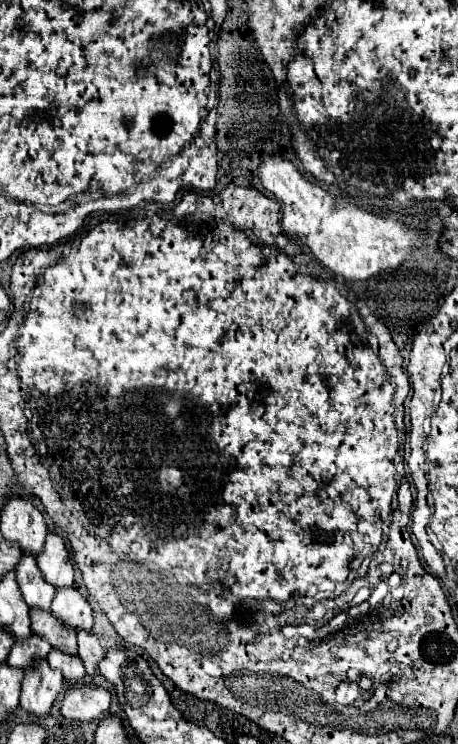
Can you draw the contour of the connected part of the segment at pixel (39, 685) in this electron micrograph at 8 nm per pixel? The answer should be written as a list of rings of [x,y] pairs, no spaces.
[[[46,659],[34,661],[22,679],[20,707],[30,711],[34,717],[50,715],[56,695],[62,691],[62,673],[48,667]]]

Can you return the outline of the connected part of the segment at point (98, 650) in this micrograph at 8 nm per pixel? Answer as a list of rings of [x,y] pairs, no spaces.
[[[78,629],[76,633],[78,633],[78,653],[84,661],[86,673],[94,675],[94,671],[98,667],[98,661],[104,657],[104,649],[100,647],[100,641],[96,639],[94,633],[82,631],[82,629]]]

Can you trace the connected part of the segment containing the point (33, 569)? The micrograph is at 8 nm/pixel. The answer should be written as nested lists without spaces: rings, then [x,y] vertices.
[[[22,555],[22,559],[18,561],[18,567],[16,567],[16,573],[18,573],[18,585],[22,591],[22,597],[28,603],[28,607],[50,609],[50,601],[54,597],[54,587],[50,587],[50,583],[46,583],[46,579],[42,579],[42,571],[38,571],[36,557]]]

